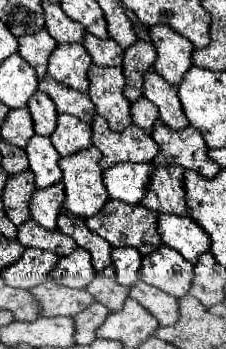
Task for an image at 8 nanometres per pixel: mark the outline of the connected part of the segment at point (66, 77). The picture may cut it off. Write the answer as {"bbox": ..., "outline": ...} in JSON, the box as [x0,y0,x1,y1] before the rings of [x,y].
{"bbox":[48,44,92,92],"outline":[[[58,44],[48,60],[48,76],[78,92],[88,92],[92,58],[82,44]]]}

